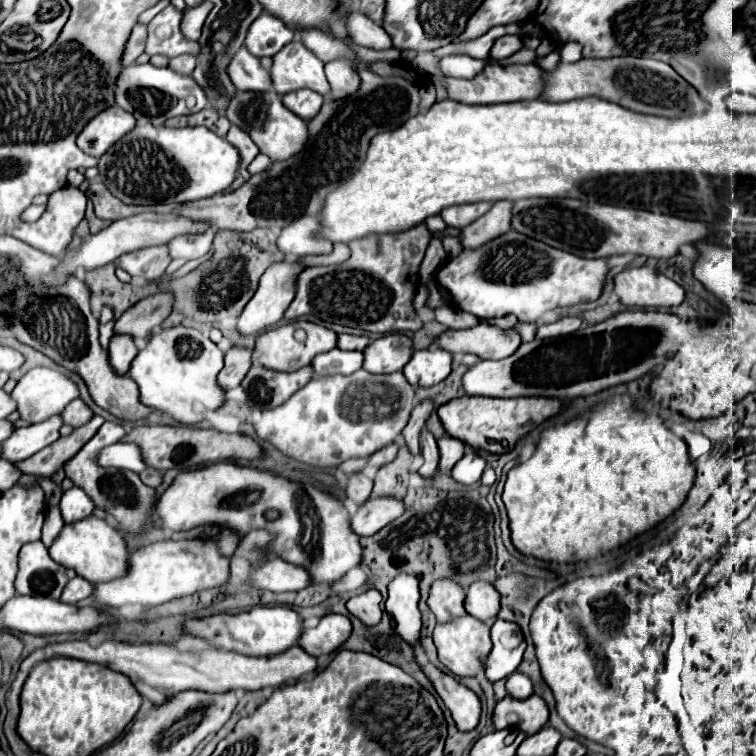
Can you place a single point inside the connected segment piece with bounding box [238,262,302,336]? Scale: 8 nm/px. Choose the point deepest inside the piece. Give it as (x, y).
(277, 286)

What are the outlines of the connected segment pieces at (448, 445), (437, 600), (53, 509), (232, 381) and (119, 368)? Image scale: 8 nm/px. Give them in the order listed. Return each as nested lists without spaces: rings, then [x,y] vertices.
[[[444,436],[444,438],[438,440],[438,450],[440,450],[438,470],[442,474],[450,474],[450,470],[454,468],[454,464],[464,456],[464,444],[460,440]]]
[[[440,578],[432,584],[430,596],[428,596],[428,606],[434,612],[438,622],[452,620],[454,616],[460,616],[464,610],[464,588],[450,580],[450,578]]]
[[[50,506],[46,510],[46,522],[44,522],[44,530],[42,530],[42,542],[46,546],[50,546],[54,542],[54,536],[58,536],[58,532],[62,530],[62,516],[60,516],[60,508],[58,506]]]
[[[232,346],[232,348],[226,352],[226,356],[224,356],[224,368],[222,368],[220,374],[218,374],[218,386],[220,386],[224,392],[240,386],[240,382],[242,382],[242,378],[246,376],[248,368],[252,366],[250,356],[252,356],[250,350],[238,348],[238,346]]]
[[[112,336],[108,356],[110,356],[110,366],[118,374],[126,374],[130,368],[130,360],[138,354],[136,344],[130,340],[130,336]]]

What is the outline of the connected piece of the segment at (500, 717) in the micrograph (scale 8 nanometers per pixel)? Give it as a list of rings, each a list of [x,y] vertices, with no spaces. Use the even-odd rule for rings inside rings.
[[[532,694],[526,700],[506,696],[496,704],[492,722],[496,730],[522,728],[522,732],[530,736],[536,734],[548,722],[548,706],[536,694]]]

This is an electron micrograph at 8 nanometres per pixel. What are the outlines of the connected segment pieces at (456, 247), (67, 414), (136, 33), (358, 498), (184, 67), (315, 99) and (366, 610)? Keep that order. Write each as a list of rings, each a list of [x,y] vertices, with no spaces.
[[[444,234],[444,236],[442,236],[442,244],[444,244],[444,250],[448,252],[448,256],[456,256],[456,254],[462,250],[460,238],[456,238],[456,236]]]
[[[76,398],[60,416],[62,416],[64,424],[70,424],[70,426],[78,428],[78,426],[86,424],[92,418],[92,410],[80,398]]]
[[[136,24],[132,30],[132,36],[126,44],[126,52],[122,56],[122,64],[130,66],[142,52],[144,52],[144,44],[146,44],[146,24]]]
[[[354,472],[348,480],[348,486],[346,486],[346,496],[350,500],[354,500],[356,504],[362,504],[368,500],[372,492],[372,480],[368,476],[364,476],[362,472]]]
[[[182,54],[182,56],[172,58],[168,66],[170,66],[170,68],[174,68],[176,72],[192,74],[192,70],[194,70],[194,66],[196,66],[196,58],[194,58],[194,56],[190,56],[190,54]]]
[[[294,90],[282,96],[282,102],[286,108],[290,108],[296,116],[302,116],[302,120],[310,120],[310,116],[318,114],[318,108],[322,106],[322,96],[314,90]]]
[[[370,588],[362,594],[356,594],[352,596],[348,602],[346,602],[346,608],[350,614],[358,616],[366,626],[374,626],[380,622],[382,618],[382,608],[380,608],[380,602],[382,602],[382,596],[378,590]]]

